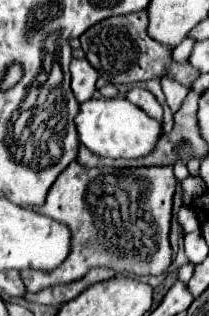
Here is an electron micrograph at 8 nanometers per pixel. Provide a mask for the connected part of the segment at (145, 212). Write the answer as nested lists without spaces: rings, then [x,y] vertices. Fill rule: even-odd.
[[[73,160],[69,168],[57,176],[45,204],[41,208],[31,208],[53,220],[65,220],[65,224],[71,224],[71,256],[53,274],[21,270],[27,290],[39,292],[49,286],[79,280],[95,266],[119,268],[117,276],[163,274],[171,264],[169,230],[175,188],[177,180],[173,168],[133,168],[129,176],[103,176],[99,168],[85,168]]]

